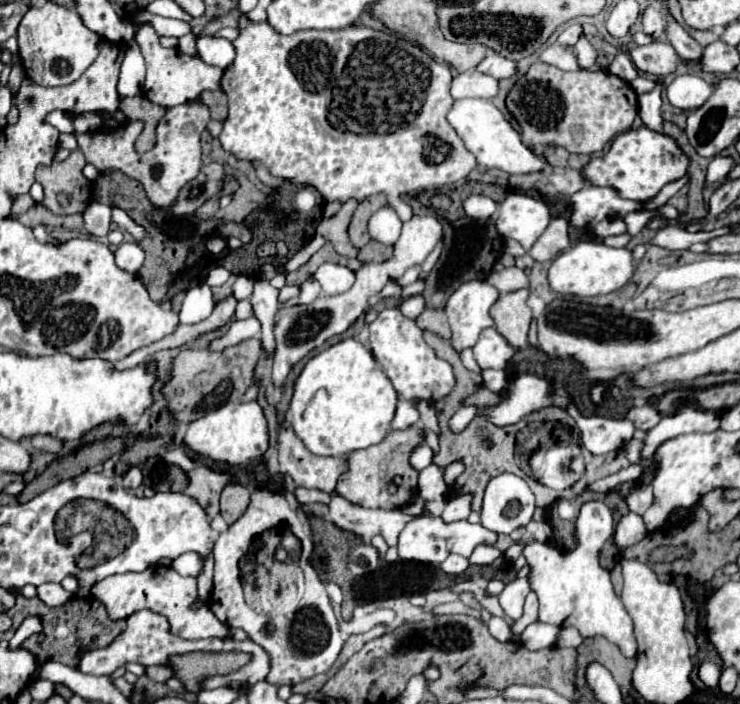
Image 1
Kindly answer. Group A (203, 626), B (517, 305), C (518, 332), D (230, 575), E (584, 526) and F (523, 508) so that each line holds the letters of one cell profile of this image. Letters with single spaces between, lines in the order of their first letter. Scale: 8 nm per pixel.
A
B C
D
E
F

